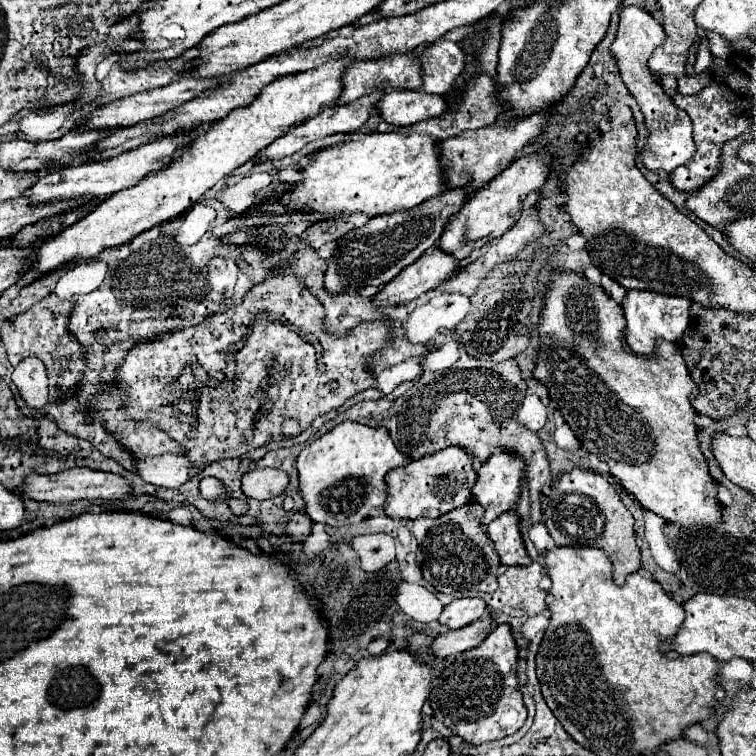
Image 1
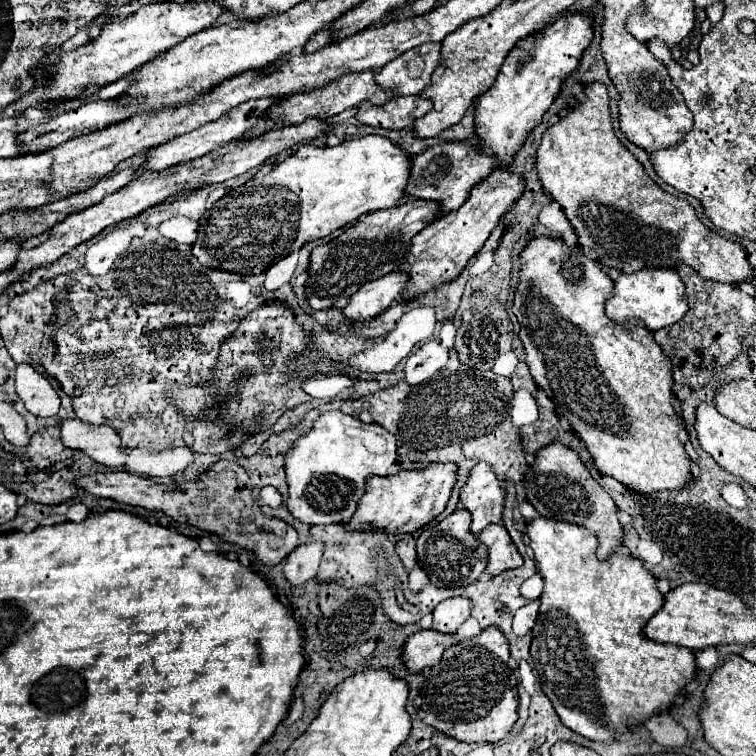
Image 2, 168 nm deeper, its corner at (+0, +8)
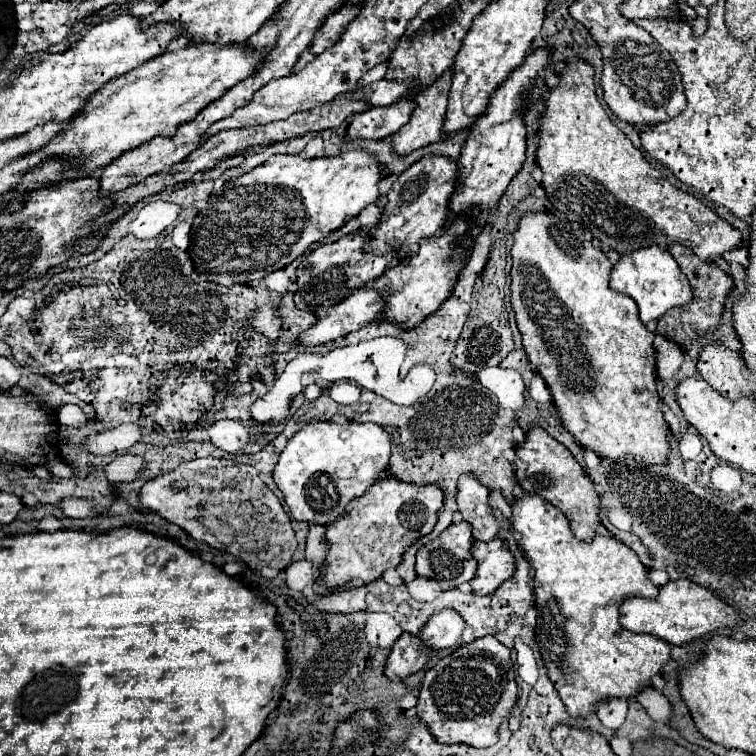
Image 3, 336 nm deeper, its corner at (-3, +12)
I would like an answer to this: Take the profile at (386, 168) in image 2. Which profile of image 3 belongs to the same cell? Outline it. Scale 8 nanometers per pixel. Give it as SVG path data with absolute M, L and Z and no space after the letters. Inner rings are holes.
M362 148L350 150L336 158L314 158L304 160L300 156L272 156L262 166L248 174L230 178L222 188L214 190L202 208L190 230L188 256L198 274L204 274L210 282L220 286L248 284L260 280L266 274L288 266L292 260L302 256L312 244L322 242L344 222L358 216L366 204L378 200L378 182L384 178L378 160Z

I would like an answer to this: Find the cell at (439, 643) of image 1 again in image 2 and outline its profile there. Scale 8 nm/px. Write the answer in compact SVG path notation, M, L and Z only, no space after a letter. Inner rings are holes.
M419 630L415 634L409 636L409 640L405 642L403 646L403 660L407 664L407 668L411 672L421 672L425 666L433 666L441 660L441 654L451 648L453 644L457 644L457 634L443 634L443 632L437 632L437 630Z

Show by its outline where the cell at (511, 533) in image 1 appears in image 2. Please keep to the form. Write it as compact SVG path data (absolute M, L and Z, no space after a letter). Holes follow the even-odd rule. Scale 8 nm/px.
M489 524L481 534L477 534L477 538L489 548L489 574L495 576L503 570L523 566L523 558L503 524Z

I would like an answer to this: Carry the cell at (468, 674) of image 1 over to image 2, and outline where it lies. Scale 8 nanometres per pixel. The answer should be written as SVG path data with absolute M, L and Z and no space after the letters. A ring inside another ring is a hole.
M489 626L479 636L471 638L471 640L461 640L459 644L445 650L441 662L431 666L429 678L421 686L423 722L451 738L457 738L457 740L469 742L469 744L471 742L497 742L497 740L505 738L507 732L517 722L517 708L519 708L517 678L509 664L511 664L509 662L509 642L497 626Z

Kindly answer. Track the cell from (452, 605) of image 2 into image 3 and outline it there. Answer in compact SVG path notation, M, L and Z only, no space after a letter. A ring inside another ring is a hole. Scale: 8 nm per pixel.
M442 610L438 614L434 614L424 628L418 632L418 638L434 652L450 648L458 642L458 638L462 636L464 624L458 618L458 612L450 612L450 610Z

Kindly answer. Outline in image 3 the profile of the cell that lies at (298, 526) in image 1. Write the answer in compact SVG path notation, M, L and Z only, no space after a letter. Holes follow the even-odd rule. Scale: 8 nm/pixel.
M224 458L186 462L174 472L146 482L140 502L168 522L178 524L194 540L236 556L252 572L268 580L288 568L296 552L296 536L282 502L248 464L236 464Z

